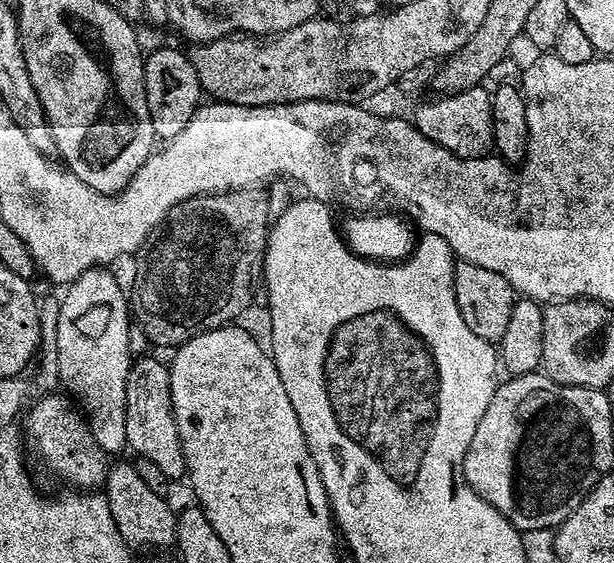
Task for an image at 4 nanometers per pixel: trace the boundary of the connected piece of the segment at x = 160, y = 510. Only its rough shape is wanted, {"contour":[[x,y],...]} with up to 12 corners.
{"contour":[[111,463],[104,495],[129,547],[168,546],[177,513],[139,477]]}

